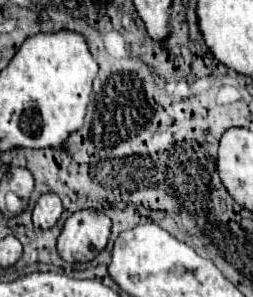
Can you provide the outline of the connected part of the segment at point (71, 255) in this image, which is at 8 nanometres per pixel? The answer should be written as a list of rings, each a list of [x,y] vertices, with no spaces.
[[[81,210],[67,218],[57,240],[59,256],[65,262],[91,262],[105,250],[112,221],[97,210]]]

